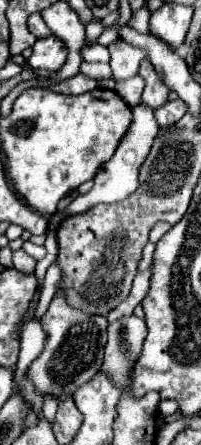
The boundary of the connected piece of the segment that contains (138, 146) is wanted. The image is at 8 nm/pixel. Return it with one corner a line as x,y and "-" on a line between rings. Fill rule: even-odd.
146,104
134,106
132,108
132,124
128,126
128,132
124,134
124,140
120,140
112,160
108,160
108,164
104,164
104,168
100,168
100,172
96,174
94,188
88,194
78,196
66,208
66,214
68,216
70,214
80,214
80,212
90,210
94,204
100,204
100,202
118,202
118,200
124,200
126,196
130,196
136,190
138,170
140,170
142,162
146,160
156,134
158,134
158,124
156,124
156,118
154,118
154,110
150,106
146,106

